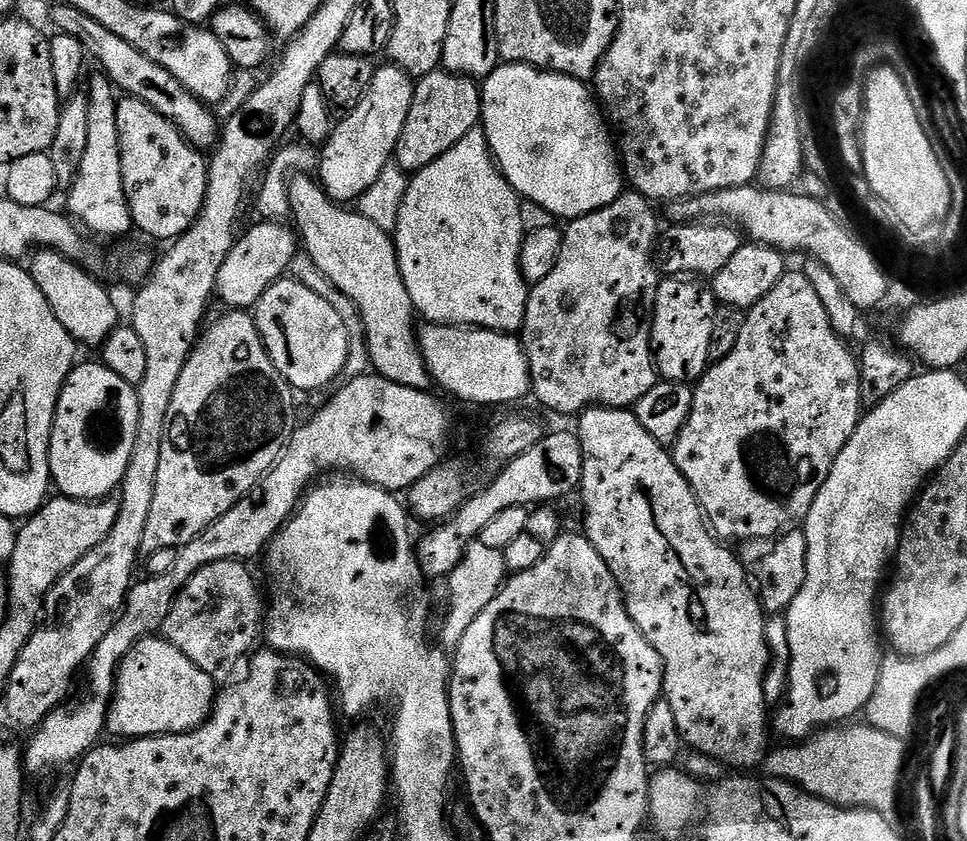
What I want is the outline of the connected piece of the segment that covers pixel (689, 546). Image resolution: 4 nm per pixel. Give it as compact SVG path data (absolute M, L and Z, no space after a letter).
M585 408L579 413L574 425L575 431L580 438L582 454L582 482L578 489L578 496L584 499L584 528L583 535L602 554L606 566L610 566L610 574L618 582L620 592L624 595L624 605L638 630L658 650L658 654L664 659L664 690L663 699L667 700L670 710L674 712L674 719L680 731L680 739L685 745L688 744L696 752L709 756L712 760L721 760L724 764L736 768L732 770L752 770L764 759L769 751L768 732L770 736L770 708L764 703L763 680L770 663L769 648L764 629L766 613L764 605L760 602L757 589L750 583L750 576L744 573L744 568L732 557L731 547L725 546L714 535L709 523L704 518L704 512L700 509L700 503L696 501L696 495L690 490L686 478L678 470L676 463L672 461L672 453L665 445L659 444L636 420L635 411L627 408Z

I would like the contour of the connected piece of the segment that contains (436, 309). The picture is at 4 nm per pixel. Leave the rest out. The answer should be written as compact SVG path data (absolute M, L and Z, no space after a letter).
M480 126L470 130L470 134L466 134L466 138L462 138L462 142L450 146L450 150L446 150L446 154L442 154L442 158L434 158L434 162L430 162L430 166L426 166L409 179L406 198L402 198L402 206L398 210L394 243L398 266L402 278L406 282L406 290L412 299L412 307L421 317L425 316L423 318L425 321L434 324L458 324L474 328L489 328L495 332L509 334L519 333L520 327L524 324L526 302L530 291L529 285L524 283L524 276L520 273L520 247L526 235L522 226L521 203L522 197L516 193L514 186L510 186L508 179L500 173L500 167L497 166L496 159L492 156L484 129Z

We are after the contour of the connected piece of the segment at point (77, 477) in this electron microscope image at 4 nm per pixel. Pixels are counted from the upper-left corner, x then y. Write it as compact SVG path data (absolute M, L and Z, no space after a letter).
M102 362L77 363L62 386L52 423L48 461L55 491L72 500L101 501L111 497L124 481L137 435L135 387L122 382L122 378Z

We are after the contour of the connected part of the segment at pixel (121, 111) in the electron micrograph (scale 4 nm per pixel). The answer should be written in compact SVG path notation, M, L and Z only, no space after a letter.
M124 98L117 103L118 142L122 154L122 186L126 190L126 202L130 206L133 225L141 228L156 240L171 242L176 240L200 216L200 211L208 189L208 160L201 149L196 148L158 110L146 102Z

